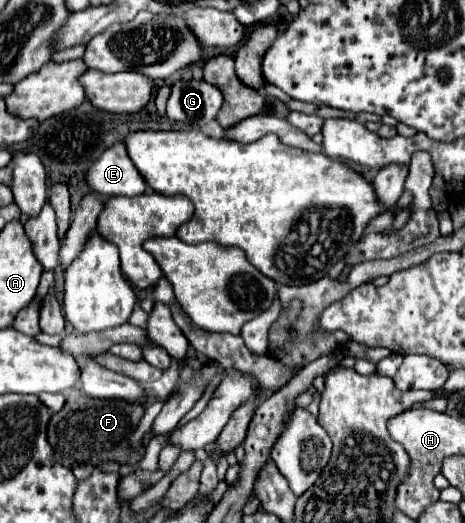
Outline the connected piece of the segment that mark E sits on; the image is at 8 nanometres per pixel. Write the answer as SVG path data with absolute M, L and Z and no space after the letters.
M114 143L108 147L86 171L86 183L90 189L102 197L116 195L142 195L146 191L146 181L134 167L126 153L124 143Z

